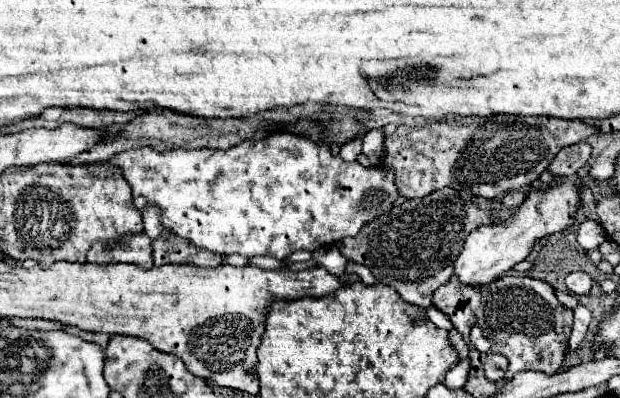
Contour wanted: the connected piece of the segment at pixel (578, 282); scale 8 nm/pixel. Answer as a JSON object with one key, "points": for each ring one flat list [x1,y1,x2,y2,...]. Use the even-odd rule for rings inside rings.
{"points":[[572,272,572,274,566,276,566,286,568,286,568,292,570,294,582,296,582,294,588,294,590,292,592,278,586,272]]}

